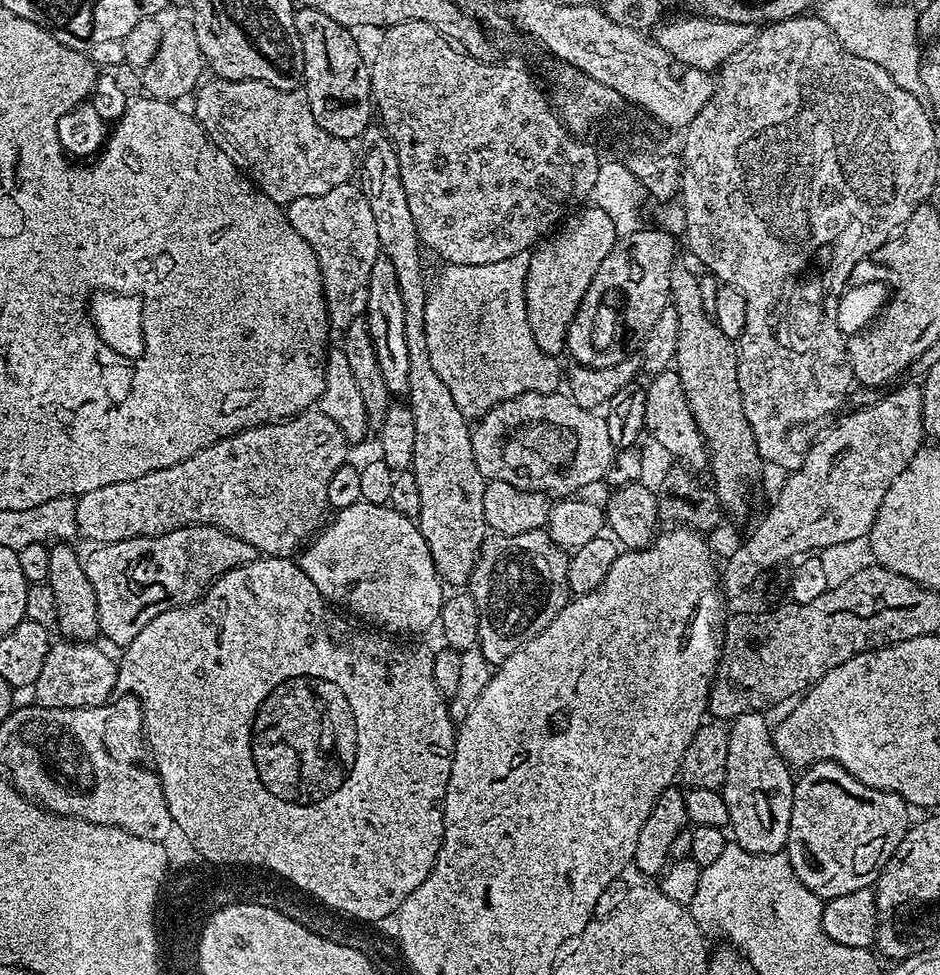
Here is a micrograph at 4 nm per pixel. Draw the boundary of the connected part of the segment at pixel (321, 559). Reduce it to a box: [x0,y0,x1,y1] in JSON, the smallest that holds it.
[298,498,446,633]

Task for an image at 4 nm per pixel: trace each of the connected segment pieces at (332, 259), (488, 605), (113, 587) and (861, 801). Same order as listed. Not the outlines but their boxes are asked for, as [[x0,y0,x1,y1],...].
[[286,182,382,330],[470,531,570,666],[83,524,258,650],[786,760,910,902]]

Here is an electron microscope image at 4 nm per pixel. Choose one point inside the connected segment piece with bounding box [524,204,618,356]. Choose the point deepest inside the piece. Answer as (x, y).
(561, 269)

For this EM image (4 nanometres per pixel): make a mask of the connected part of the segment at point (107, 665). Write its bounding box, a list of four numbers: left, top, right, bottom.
[34,640,117,708]

